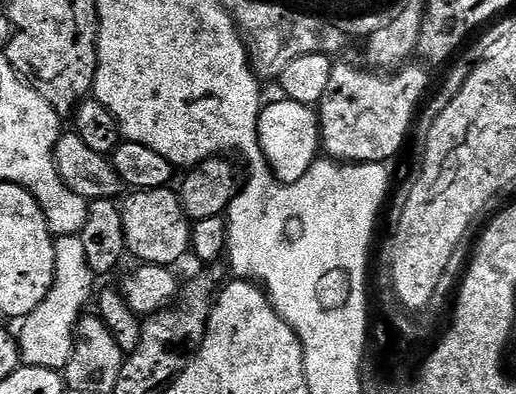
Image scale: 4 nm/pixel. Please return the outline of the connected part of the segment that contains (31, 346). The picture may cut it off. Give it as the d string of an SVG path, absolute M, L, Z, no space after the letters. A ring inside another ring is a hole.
M79 235L61 236L54 240L55 277L47 297L20 322L17 331L21 361L24 366L64 370L73 351L73 331L88 301L93 297L93 270L87 264L87 251Z

